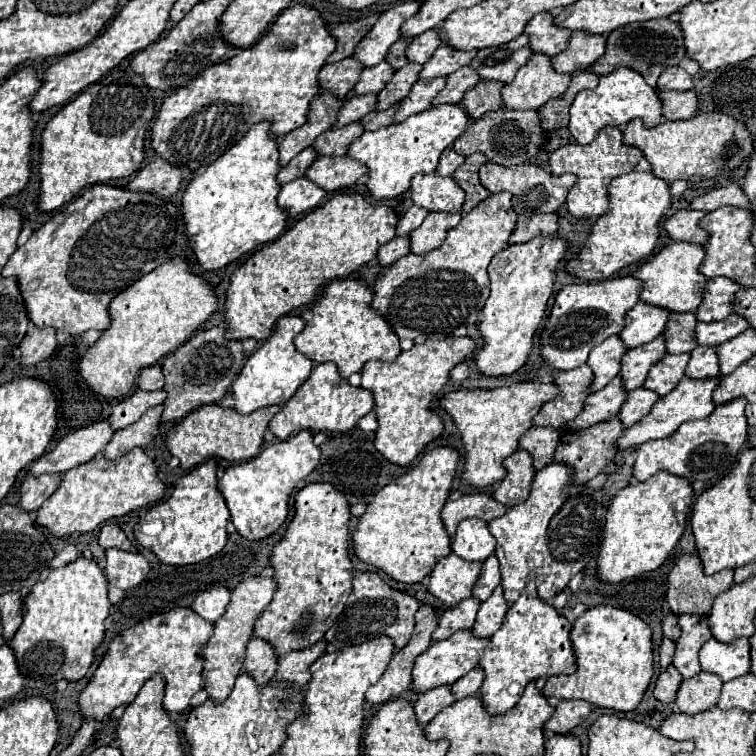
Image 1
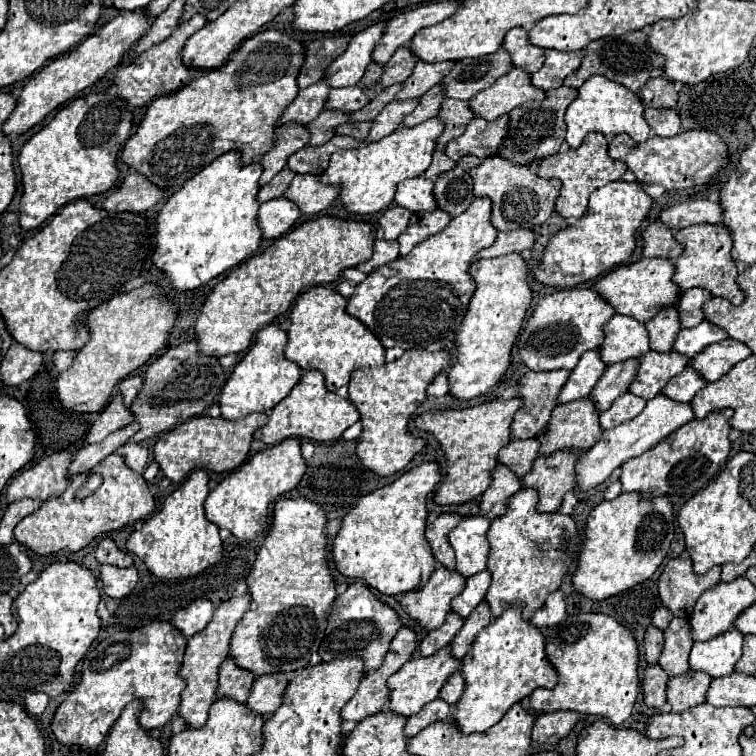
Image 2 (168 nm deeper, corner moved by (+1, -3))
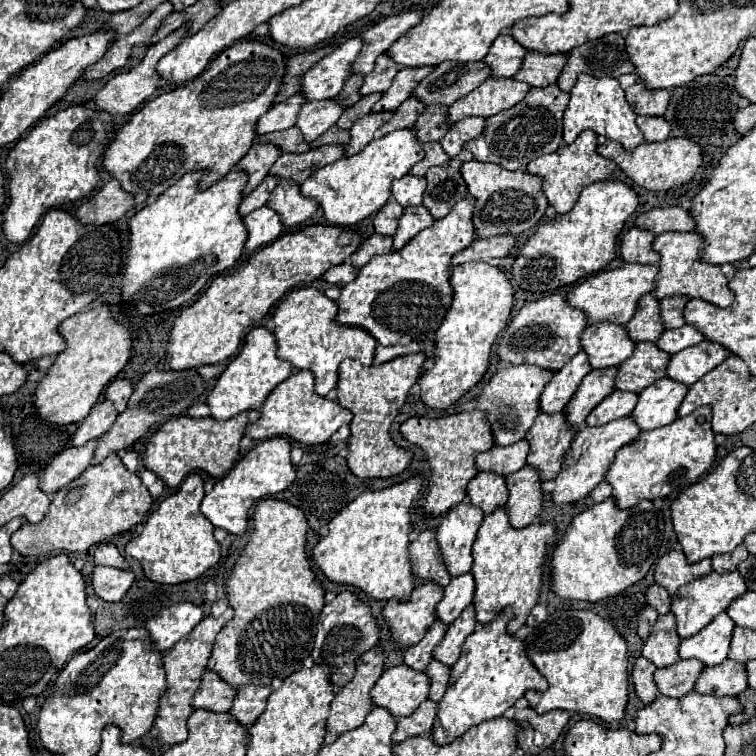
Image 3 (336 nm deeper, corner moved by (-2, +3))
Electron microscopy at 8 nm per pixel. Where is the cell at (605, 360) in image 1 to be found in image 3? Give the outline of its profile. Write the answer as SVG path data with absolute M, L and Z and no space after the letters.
M579 352L577 356L573 356L559 372L555 372L553 380L545 384L539 396L539 412L543 414L561 412L565 404L571 400L571 396L575 394L583 376L589 372L591 372L591 366L585 352Z

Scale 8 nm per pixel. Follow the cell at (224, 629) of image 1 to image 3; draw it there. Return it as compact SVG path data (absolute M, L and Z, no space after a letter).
M225 610L223 616L219 618L203 618L201 624L197 624L197 628L185 636L185 640L177 642L169 652L163 654L163 670L165 670L165 676L167 676L167 690L165 694L159 698L159 714L155 718L155 726L159 730L157 734L157 740L161 744L167 744L167 746L173 746L173 744L179 744L187 738L187 718L191 716L193 712L193 694L197 692L199 684L201 684L201 676L205 672L205 664L209 660L209 652L213 648L213 642L215 642L215 636L217 632L227 624L227 620L233 616L233 610Z

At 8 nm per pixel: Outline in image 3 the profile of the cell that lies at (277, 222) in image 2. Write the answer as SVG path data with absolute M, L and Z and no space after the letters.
M267 206L245 216L243 224L247 228L247 242L245 242L247 252L253 252L265 244L271 244L283 232L283 224L281 224L279 214Z

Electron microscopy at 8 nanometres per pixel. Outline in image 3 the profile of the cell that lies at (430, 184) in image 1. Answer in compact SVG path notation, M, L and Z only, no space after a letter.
M413 174L393 180L393 186L391 186L393 200L397 200L403 208L405 206L419 206L423 200L423 192L425 192L425 180L419 176L413 176Z

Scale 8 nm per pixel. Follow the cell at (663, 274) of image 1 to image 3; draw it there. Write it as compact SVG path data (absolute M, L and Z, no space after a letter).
M623 264L621 268L615 270L603 270L581 284L577 284L573 290L567 292L567 302L569 306L585 312L587 324L597 324L597 322L615 322L625 326L629 318L633 318L637 302L643 294L653 292L653 280L657 274L657 266L643 266L643 264Z

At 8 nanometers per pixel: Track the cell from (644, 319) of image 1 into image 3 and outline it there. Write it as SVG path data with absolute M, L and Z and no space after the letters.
M599 322L585 328L581 334L581 348L589 356L591 368L599 370L619 366L627 360L635 350L635 342L629 340L625 326Z

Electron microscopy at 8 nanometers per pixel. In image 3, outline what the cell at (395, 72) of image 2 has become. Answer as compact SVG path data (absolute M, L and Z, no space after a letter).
M381 54L377 60L375 60L375 68L371 74L365 76L363 80L363 86L361 86L361 96L367 96L367 94L375 94L375 92L385 92L395 74L397 74L397 64L387 56L387 54Z

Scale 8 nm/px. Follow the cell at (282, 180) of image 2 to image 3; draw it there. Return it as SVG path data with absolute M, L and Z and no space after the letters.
M267 176L247 198L243 198L243 202L241 202L241 206L239 206L239 214L241 214L241 216L247 216L249 212L265 206L265 202L267 202L271 190L277 186L277 182L279 182L279 178Z

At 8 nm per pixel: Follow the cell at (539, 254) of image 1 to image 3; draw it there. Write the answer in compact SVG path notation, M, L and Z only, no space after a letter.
M467 262L455 266L449 276L453 288L453 302L449 314L435 332L435 352L431 362L419 376L421 402L433 410L445 410L455 404L467 390L471 390L489 366L491 346L497 334L505 328L513 308L513 286L497 266L487 262Z

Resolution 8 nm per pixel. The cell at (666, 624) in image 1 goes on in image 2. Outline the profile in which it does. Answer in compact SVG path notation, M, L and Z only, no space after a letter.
M662 606L662 608L658 608L658 610L654 612L654 616L652 616L652 624L654 624L656 628L660 628L660 630L666 630L666 626L670 624L672 618L674 618L672 612L666 610L666 608Z

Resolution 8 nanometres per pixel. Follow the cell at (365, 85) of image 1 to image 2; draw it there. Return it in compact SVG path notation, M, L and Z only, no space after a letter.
M346 86L346 88L334 88L328 96L326 108L338 108L344 112L356 112L362 106L370 102L370 90L362 86Z

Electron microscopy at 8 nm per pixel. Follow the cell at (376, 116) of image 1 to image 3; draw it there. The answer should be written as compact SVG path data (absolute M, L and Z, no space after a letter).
M337 126L329 128L323 136L319 136L313 144L309 144L311 148L319 148L323 144L345 144L349 140L349 132L347 130L339 130Z

